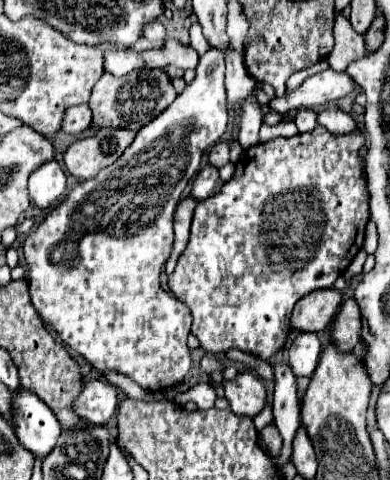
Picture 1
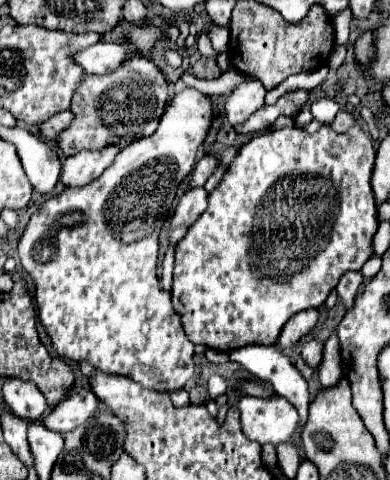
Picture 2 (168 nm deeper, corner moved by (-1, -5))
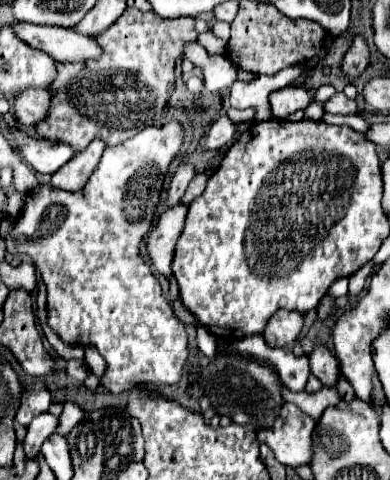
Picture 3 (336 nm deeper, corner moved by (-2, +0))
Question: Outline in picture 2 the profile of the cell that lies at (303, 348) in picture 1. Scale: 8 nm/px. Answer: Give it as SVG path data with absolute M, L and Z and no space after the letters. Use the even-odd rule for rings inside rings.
M311 340L309 344L305 344L301 356L303 360L307 362L307 366L311 366L313 370L319 368L319 364L323 362L323 350L325 350L325 344L319 342L319 340Z

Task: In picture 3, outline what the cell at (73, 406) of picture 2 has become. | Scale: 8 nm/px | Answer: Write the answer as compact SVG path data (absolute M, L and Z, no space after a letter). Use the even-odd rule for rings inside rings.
M40 413L38 417L34 417L34 421L28 425L28 433L24 437L24 453L28 459L34 459L40 451L40 445L52 435L56 433L60 423L60 417L52 415L52 413Z

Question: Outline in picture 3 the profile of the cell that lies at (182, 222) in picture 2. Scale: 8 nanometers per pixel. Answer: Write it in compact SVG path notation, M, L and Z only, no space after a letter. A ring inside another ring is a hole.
M176 203L170 207L158 221L158 225L152 229L148 237L148 253L152 257L152 263L158 273L172 277L172 257L174 247L178 243L178 237L182 235L182 229L186 225L188 205Z

